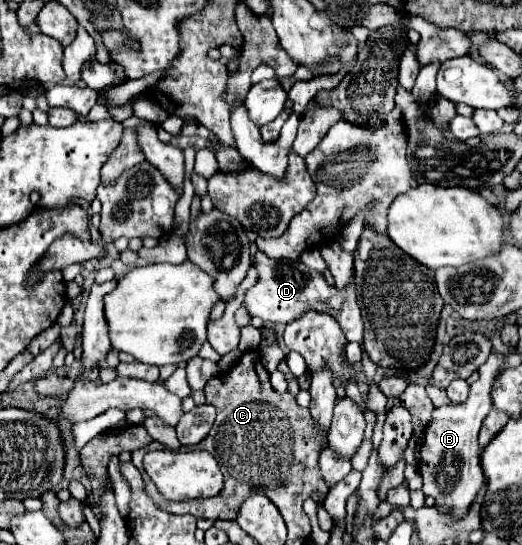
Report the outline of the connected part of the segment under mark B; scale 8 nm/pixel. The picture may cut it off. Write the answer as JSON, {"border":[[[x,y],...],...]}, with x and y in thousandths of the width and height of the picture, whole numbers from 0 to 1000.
{"border":[[[943,648],[935,662],[916,677],[920,692],[908,706],[900,706],[900,725],[889,739],[881,743],[847,743],[835,747],[828,758],[828,776],[816,787],[812,813],[805,820],[805,850],[801,864],[812,883],[812,908],[831,912],[835,927],[851,930],[870,949],[889,949],[900,927],[908,923],[923,886],[927,886],[927,868],[920,861],[920,842],[916,842],[916,794],[923,783],[923,772],[943,750],[943,728],[939,714],[946,695],[958,684],[958,673],[966,670],[966,655]]]}

